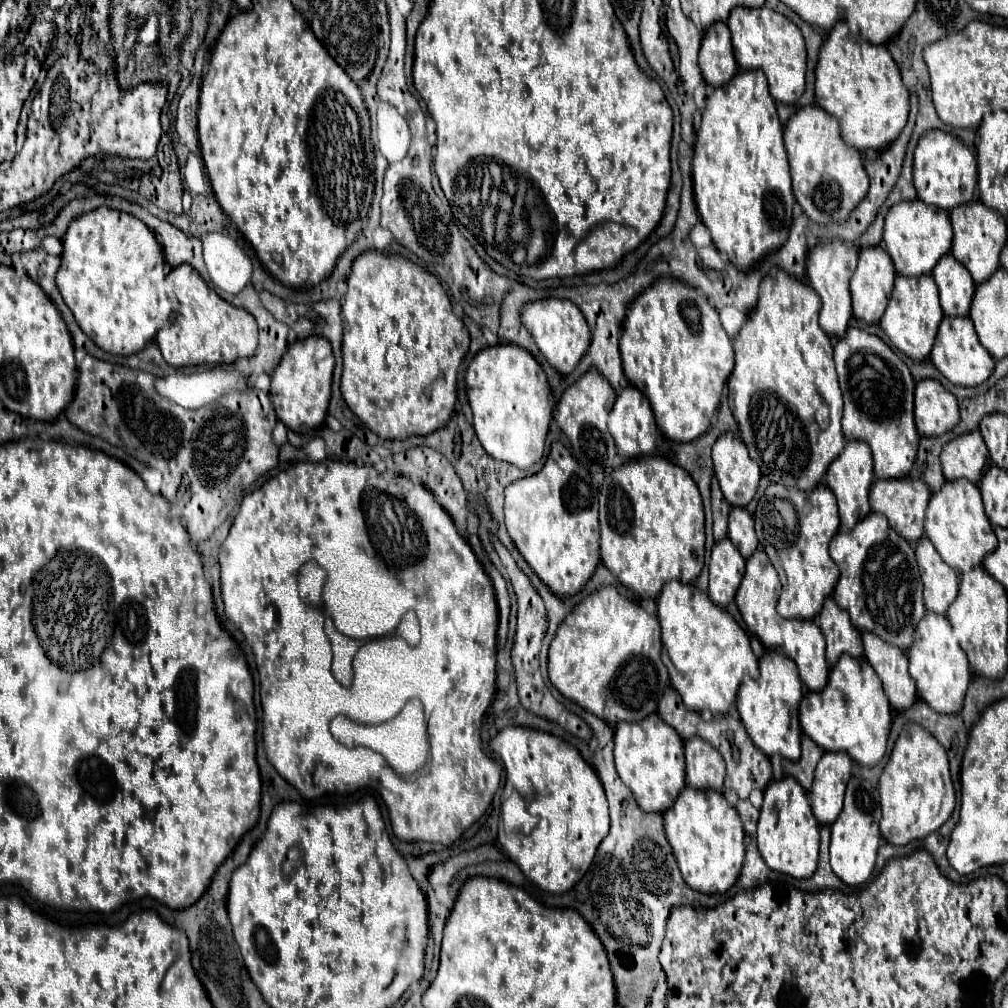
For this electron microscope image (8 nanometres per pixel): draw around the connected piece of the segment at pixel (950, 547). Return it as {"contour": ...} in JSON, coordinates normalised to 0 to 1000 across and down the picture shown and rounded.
{"contour":[[[938,477],[938,481],[925,491],[919,507],[919,533],[929,541],[935,555],[950,568],[972,563],[976,553],[990,543],[990,535],[976,509],[970,483],[958,477]]]}

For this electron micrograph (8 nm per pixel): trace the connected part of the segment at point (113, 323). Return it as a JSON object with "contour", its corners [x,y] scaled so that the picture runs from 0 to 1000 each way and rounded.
{"contour":[[[97,205],[89,211],[83,211],[81,215],[75,215],[63,237],[63,251],[62,251],[62,263],[56,273],[56,283],[60,287],[60,293],[63,295],[63,301],[73,311],[79,326],[103,348],[113,352],[131,352],[139,348],[143,342],[147,342],[159,324],[171,318],[171,305],[163,289],[163,255],[161,245],[157,243],[153,231],[149,227],[133,217],[133,213],[113,209],[107,205]]]}

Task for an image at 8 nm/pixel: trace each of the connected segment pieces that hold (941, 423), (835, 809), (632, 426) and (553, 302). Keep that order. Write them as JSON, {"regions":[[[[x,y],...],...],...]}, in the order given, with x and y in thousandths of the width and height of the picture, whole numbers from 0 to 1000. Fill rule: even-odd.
{"regions":[[[[915,376],[907,390],[907,416],[915,434],[931,434],[944,428],[952,418],[948,394],[929,376]]],[[[817,747],[812,757],[804,799],[813,818],[825,818],[835,805],[837,783],[845,767],[845,753],[839,747]]],[[[621,384],[611,394],[611,400],[609,400],[609,404],[603,412],[603,426],[605,426],[605,432],[609,434],[613,449],[621,455],[641,453],[651,443],[651,436],[653,436],[651,416],[649,416],[649,410],[647,410],[647,404],[645,404],[643,396],[631,384]]],[[[548,295],[548,297],[536,297],[536,299],[528,299],[528,301],[520,303],[518,320],[522,322],[522,326],[526,326],[530,338],[534,340],[534,344],[540,350],[540,354],[544,356],[544,360],[560,372],[563,372],[571,366],[571,362],[581,352],[585,338],[587,338],[587,330],[585,330],[585,324],[581,320],[577,309],[563,297]]]]}

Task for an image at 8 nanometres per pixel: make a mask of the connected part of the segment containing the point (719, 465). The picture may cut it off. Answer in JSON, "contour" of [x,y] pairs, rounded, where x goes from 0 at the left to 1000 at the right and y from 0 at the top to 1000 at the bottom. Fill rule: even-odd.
{"contour":[[[716,432],[706,443],[708,467],[720,497],[726,503],[740,503],[754,479],[754,465],[730,432]]]}

